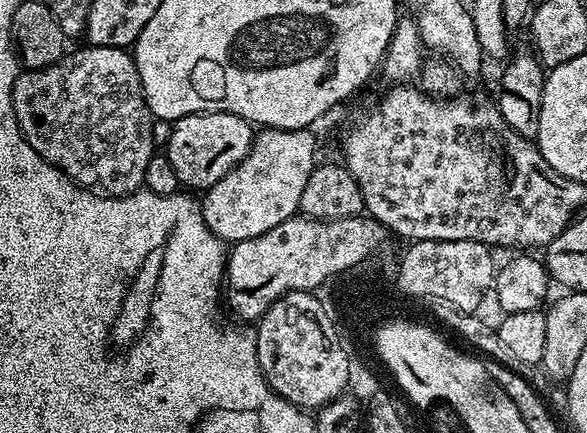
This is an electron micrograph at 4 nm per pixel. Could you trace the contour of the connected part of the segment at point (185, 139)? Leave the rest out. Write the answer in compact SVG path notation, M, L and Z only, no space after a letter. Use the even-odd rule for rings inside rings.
M195 112L175 121L171 129L166 155L170 166L174 166L174 174L188 190L207 190L226 178L246 158L254 135L253 125L229 112Z

